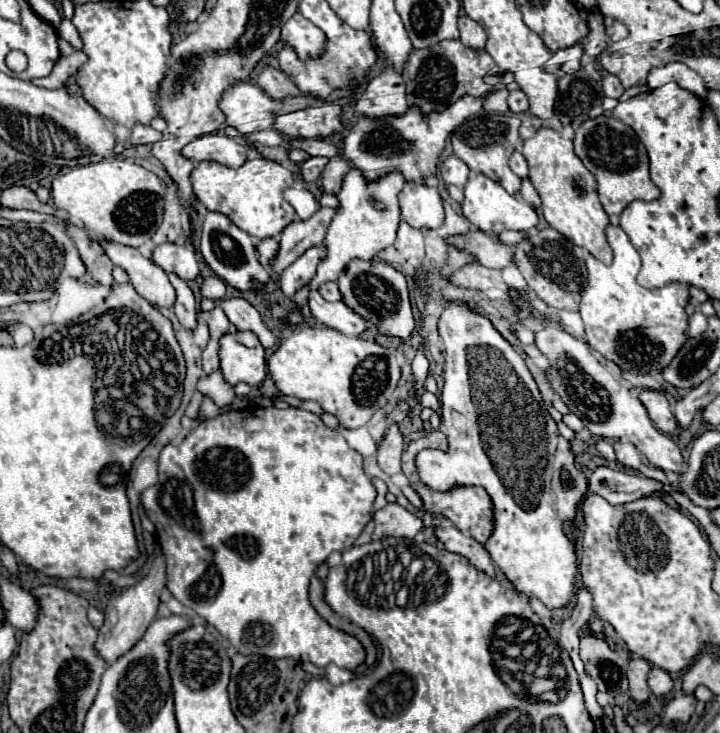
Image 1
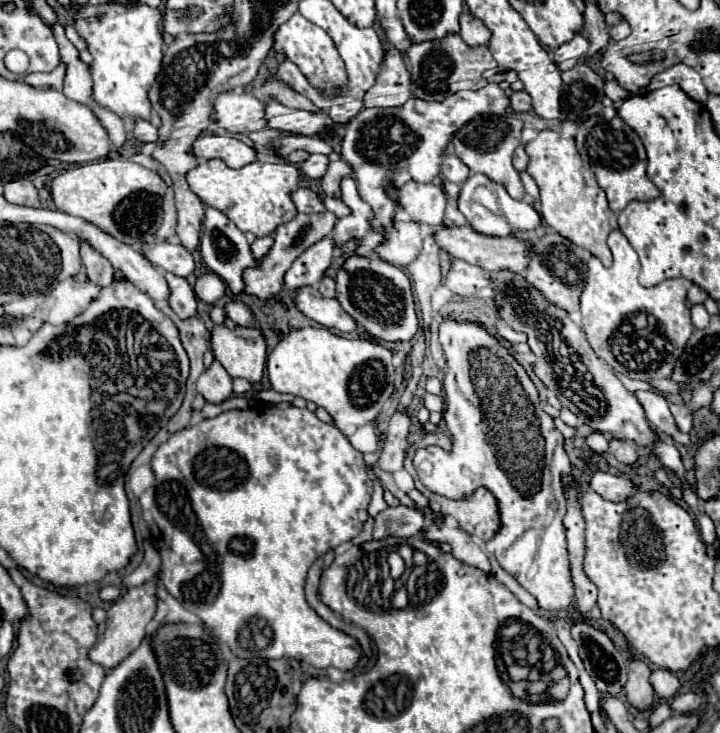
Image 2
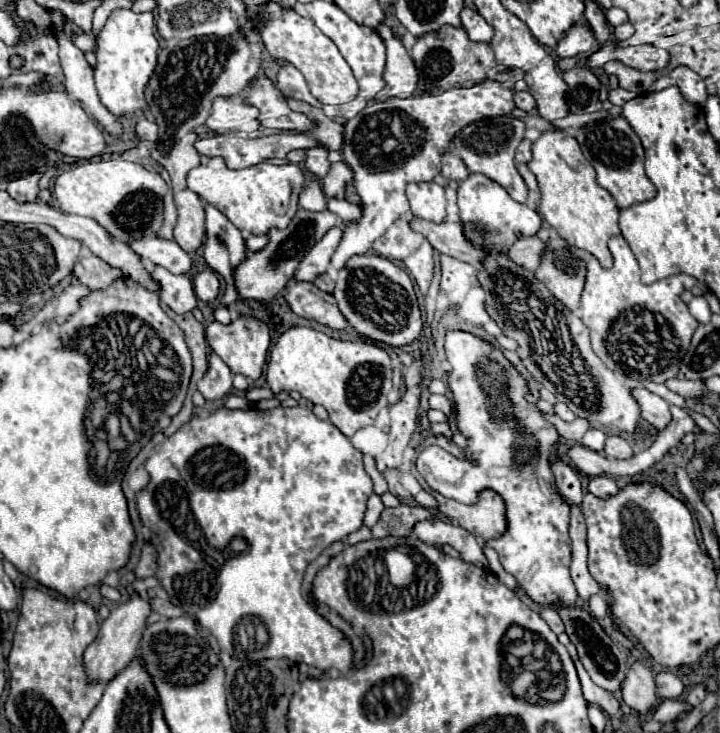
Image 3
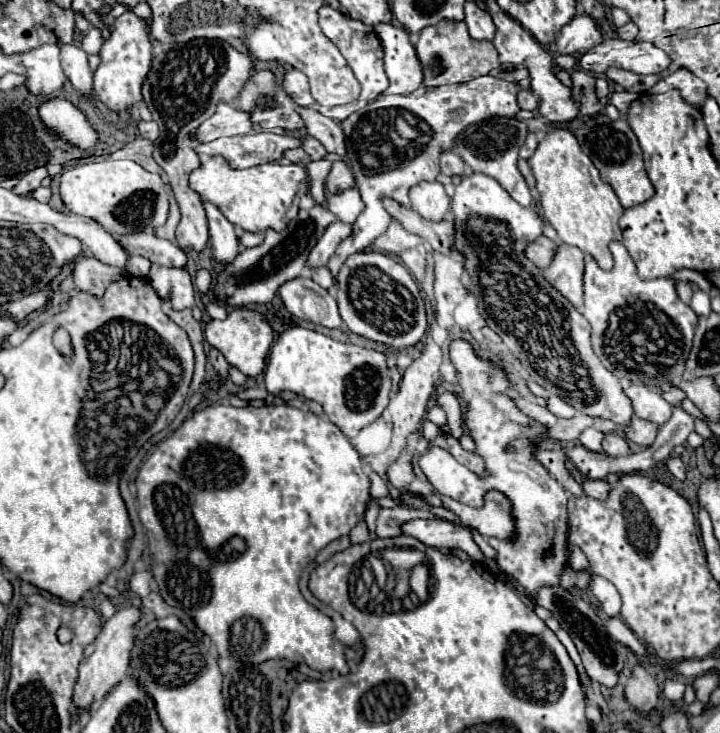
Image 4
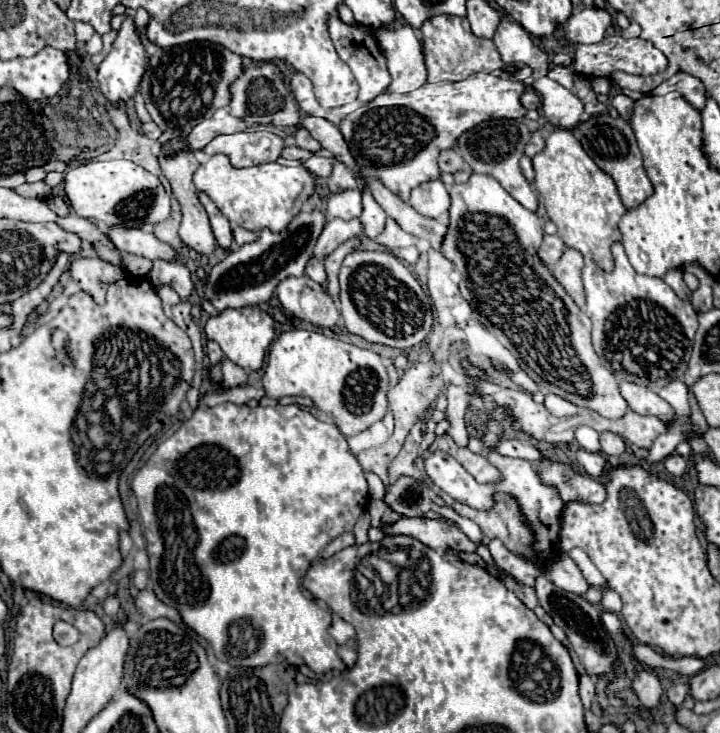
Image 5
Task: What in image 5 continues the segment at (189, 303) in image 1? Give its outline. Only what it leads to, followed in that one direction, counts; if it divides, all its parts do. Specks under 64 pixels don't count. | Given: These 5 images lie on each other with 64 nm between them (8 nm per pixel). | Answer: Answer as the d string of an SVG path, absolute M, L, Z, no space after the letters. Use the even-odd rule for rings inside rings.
M154 260L154 266L148 272L148 280L156 288L172 286L182 300L188 300L192 296L192 290L194 290L188 268L182 262L176 262L176 260L172 260L172 262Z

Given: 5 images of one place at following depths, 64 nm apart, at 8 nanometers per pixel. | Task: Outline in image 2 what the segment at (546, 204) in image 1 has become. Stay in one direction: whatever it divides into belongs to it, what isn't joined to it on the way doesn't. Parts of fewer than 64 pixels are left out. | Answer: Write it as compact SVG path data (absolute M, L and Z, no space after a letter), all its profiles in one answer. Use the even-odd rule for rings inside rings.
M540 130L538 136L526 144L528 174L534 178L540 190L540 214L552 230L568 238L580 248L590 250L604 266L612 264L612 252L606 238L618 228L616 214L608 208L604 190L598 186L594 172L580 160L574 140L562 138L554 130Z

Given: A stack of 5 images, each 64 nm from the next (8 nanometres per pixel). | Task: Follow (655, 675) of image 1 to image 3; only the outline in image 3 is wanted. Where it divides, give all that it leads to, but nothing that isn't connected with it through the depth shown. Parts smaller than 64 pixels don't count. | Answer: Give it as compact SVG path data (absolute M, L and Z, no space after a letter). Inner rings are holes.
M658 672L656 674L656 692L664 700L678 700L682 696L684 684L672 672Z

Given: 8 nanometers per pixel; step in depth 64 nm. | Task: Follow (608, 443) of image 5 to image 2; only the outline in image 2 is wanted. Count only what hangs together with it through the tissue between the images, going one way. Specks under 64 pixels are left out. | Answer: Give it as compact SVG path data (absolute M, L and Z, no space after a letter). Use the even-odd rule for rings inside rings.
M610 440L610 454L622 464L634 464L638 460L636 446L626 440Z

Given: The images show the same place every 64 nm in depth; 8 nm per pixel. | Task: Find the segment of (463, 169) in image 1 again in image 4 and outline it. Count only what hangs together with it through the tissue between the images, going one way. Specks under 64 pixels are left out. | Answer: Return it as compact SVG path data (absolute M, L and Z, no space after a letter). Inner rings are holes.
M452 150L444 152L440 156L440 168L442 168L442 174L446 174L446 176L464 176L466 174L464 160L460 160L460 156Z

